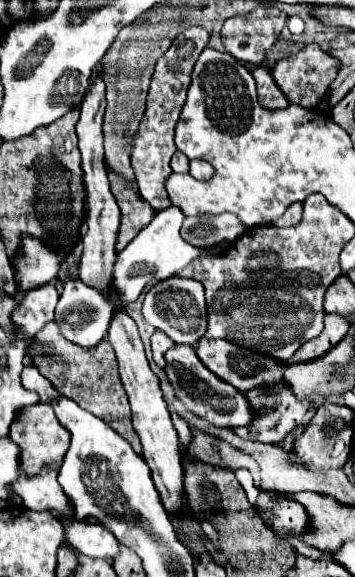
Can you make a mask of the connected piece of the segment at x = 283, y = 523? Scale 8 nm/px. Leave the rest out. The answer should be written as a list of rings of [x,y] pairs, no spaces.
[[[263,491],[255,503],[255,509],[259,511],[265,525],[281,541],[287,541],[297,555],[305,555],[309,559],[321,559],[323,553],[319,549],[299,541],[299,533],[309,525],[309,517],[303,505]]]

